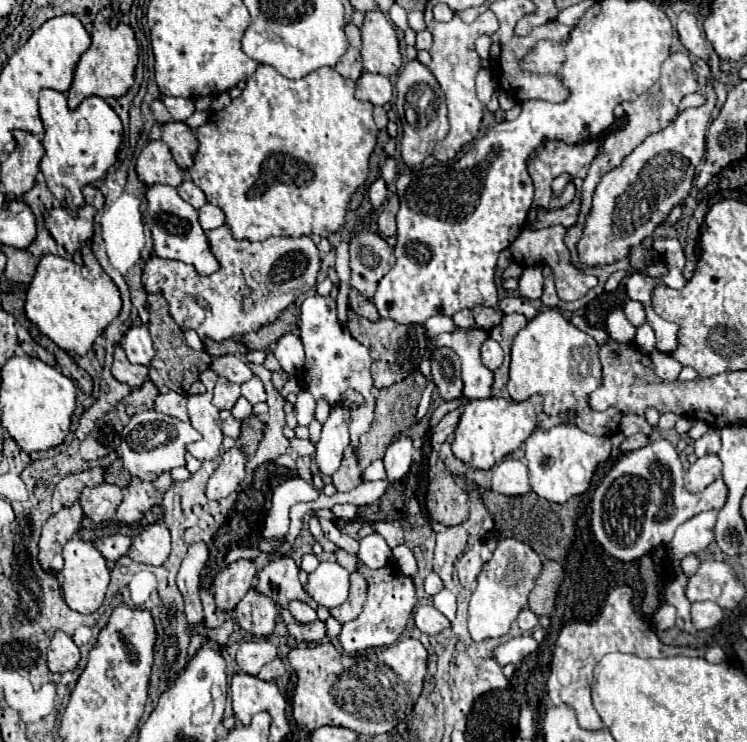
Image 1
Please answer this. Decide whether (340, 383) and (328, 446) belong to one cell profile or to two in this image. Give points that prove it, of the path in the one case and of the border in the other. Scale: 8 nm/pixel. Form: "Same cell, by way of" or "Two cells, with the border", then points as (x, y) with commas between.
Two cells, with the border (332, 408), (336, 408), (337, 405), (344, 403), (350, 391), (357, 392), (362, 396), (362, 404), (350, 406), (349, 433), (351, 444)

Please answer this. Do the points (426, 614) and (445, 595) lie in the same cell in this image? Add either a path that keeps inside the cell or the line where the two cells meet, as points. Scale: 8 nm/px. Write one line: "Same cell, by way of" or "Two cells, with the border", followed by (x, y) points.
Two cells, with the border (430, 602), (450, 621)

